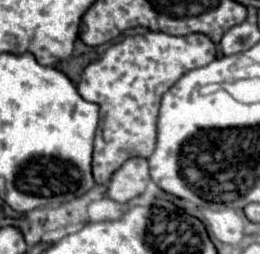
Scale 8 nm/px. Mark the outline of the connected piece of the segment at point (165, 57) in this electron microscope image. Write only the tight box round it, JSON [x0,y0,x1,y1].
[77,32,217,184]

